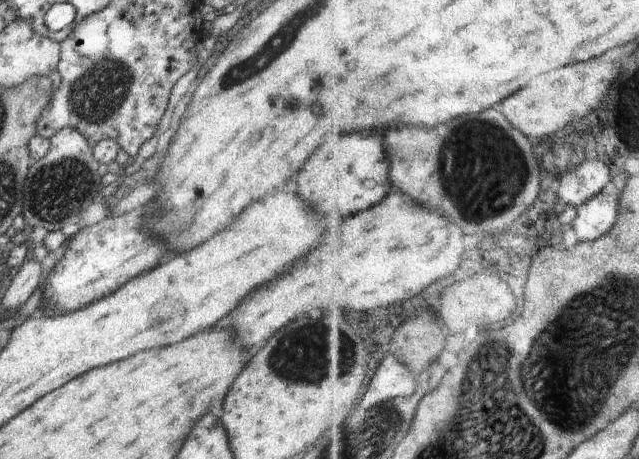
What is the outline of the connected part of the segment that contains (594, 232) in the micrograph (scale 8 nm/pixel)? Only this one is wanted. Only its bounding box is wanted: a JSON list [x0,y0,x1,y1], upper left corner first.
[573,190,622,243]

